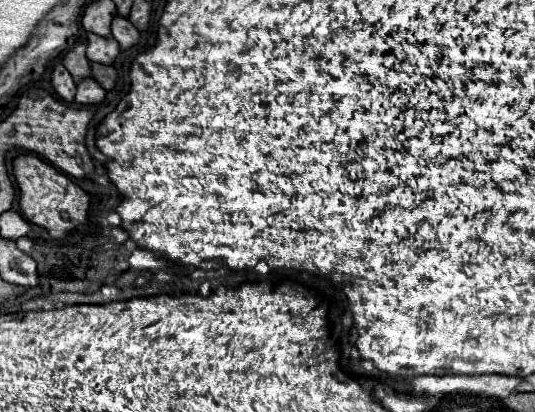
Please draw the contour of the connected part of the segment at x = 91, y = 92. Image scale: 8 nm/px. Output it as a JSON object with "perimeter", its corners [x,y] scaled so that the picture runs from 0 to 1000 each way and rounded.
{"perimeter":[[[164,189],[164,194],[150,194],[146,199],[146,223],[142,223],[142,248],[146,252],[157,252],[157,257],[168,257],[168,252],[187,252],[194,243],[194,218],[191,209]]]}

